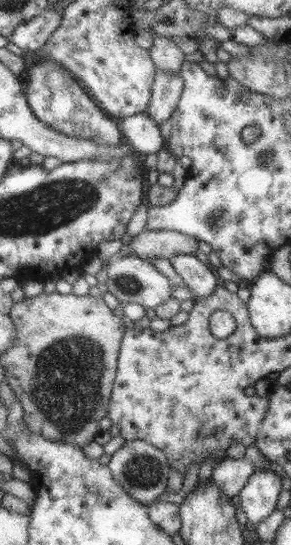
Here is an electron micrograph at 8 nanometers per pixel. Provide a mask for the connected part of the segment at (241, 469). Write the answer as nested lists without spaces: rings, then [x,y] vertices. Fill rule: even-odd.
[[[243,456],[240,459],[226,457],[213,466],[210,479],[218,492],[231,498],[240,493],[240,489],[254,472],[254,466],[248,457]]]

